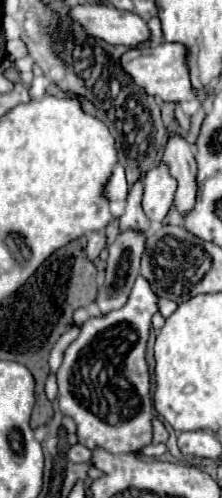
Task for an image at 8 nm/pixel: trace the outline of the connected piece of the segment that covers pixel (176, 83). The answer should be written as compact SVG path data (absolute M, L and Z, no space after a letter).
M159 43L151 47L133 47L121 55L119 63L123 71L133 79L133 83L145 89L147 95L161 97L163 101L171 101L171 103L197 97L189 81L189 73L185 65L185 49L181 43Z

